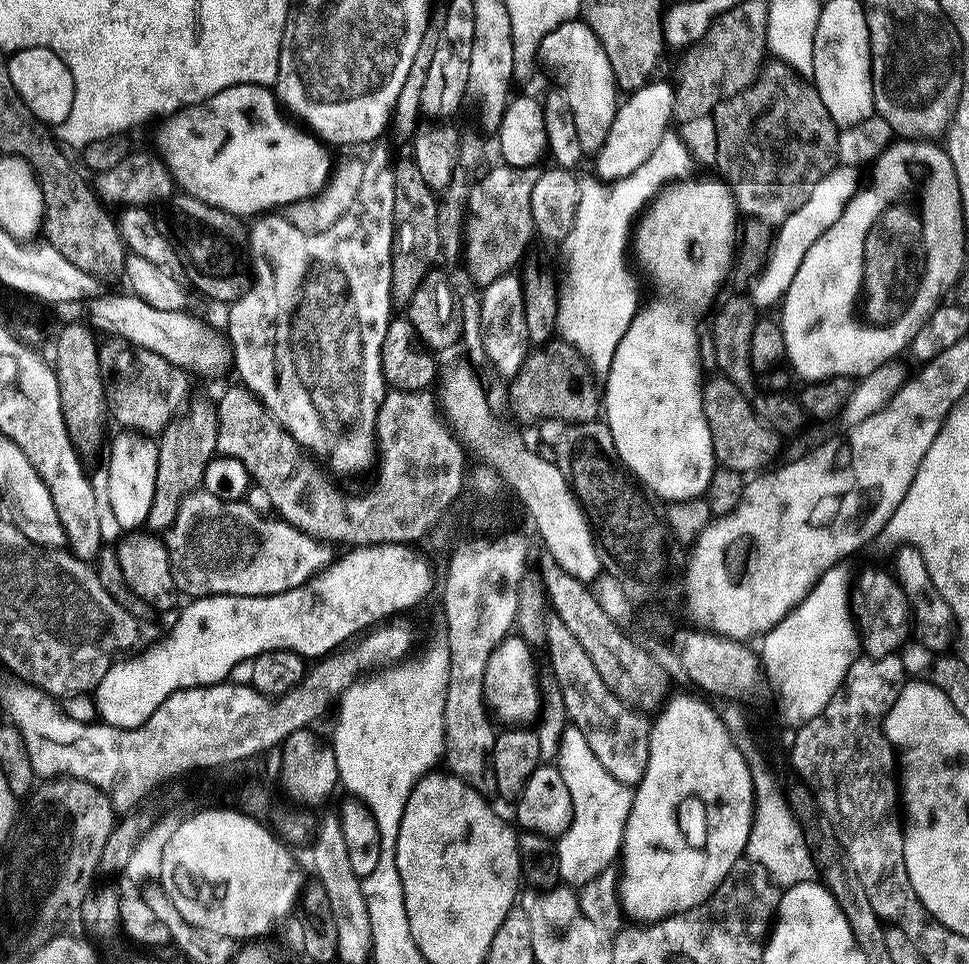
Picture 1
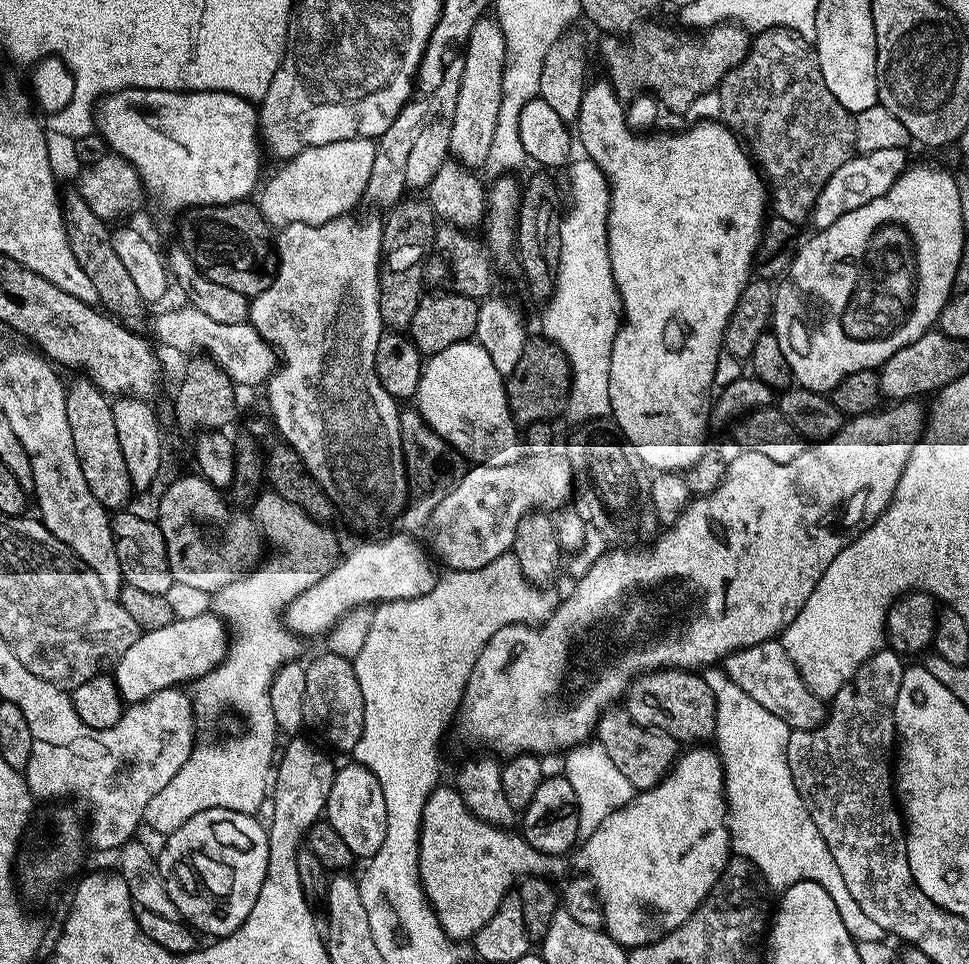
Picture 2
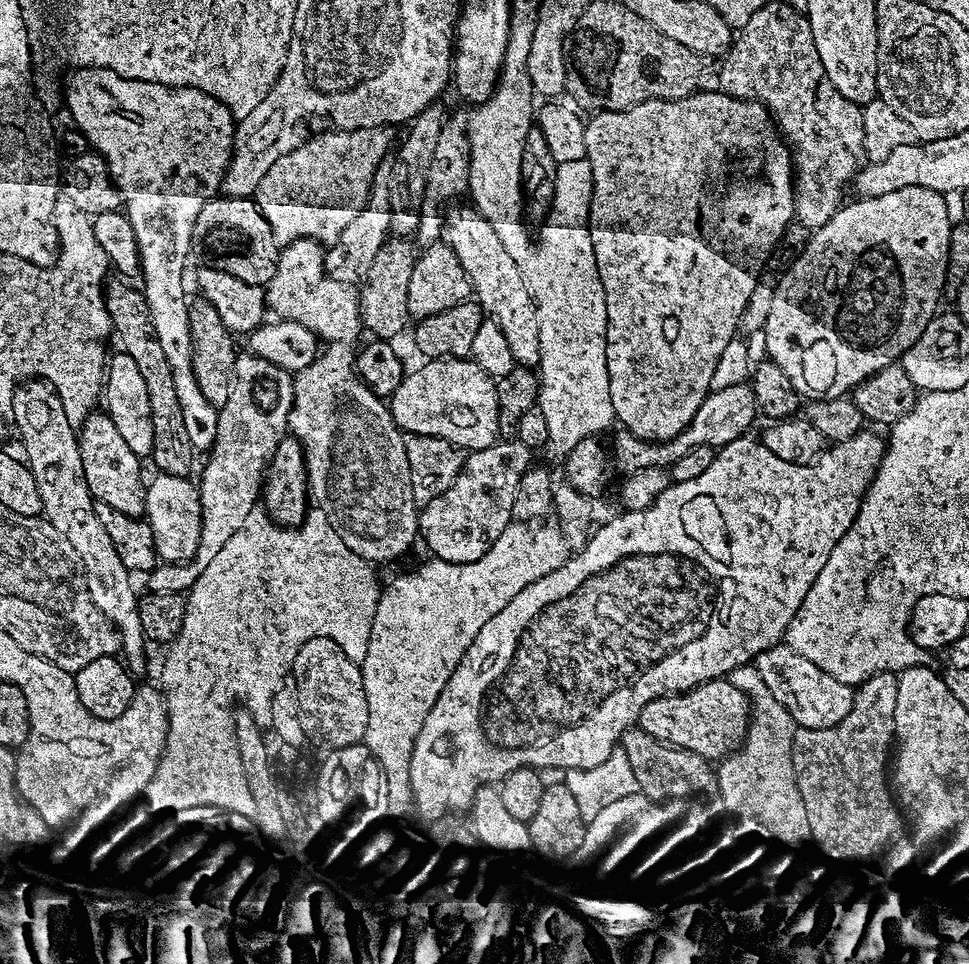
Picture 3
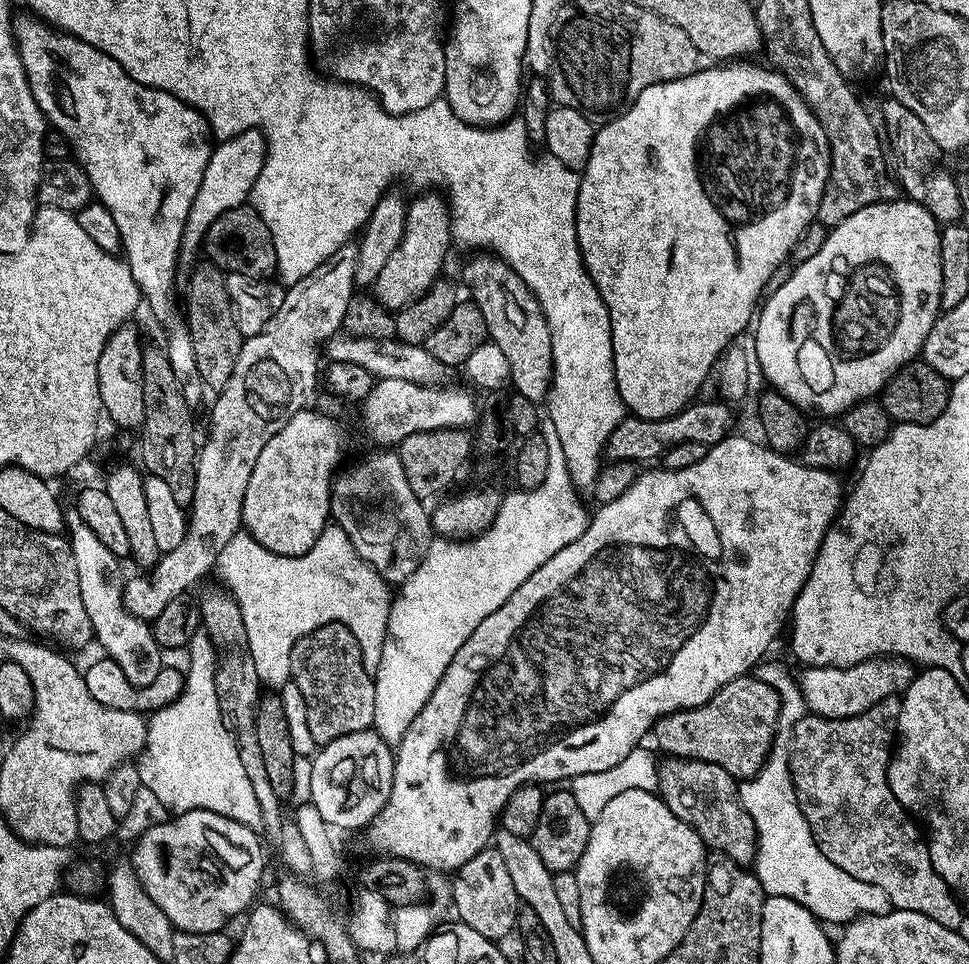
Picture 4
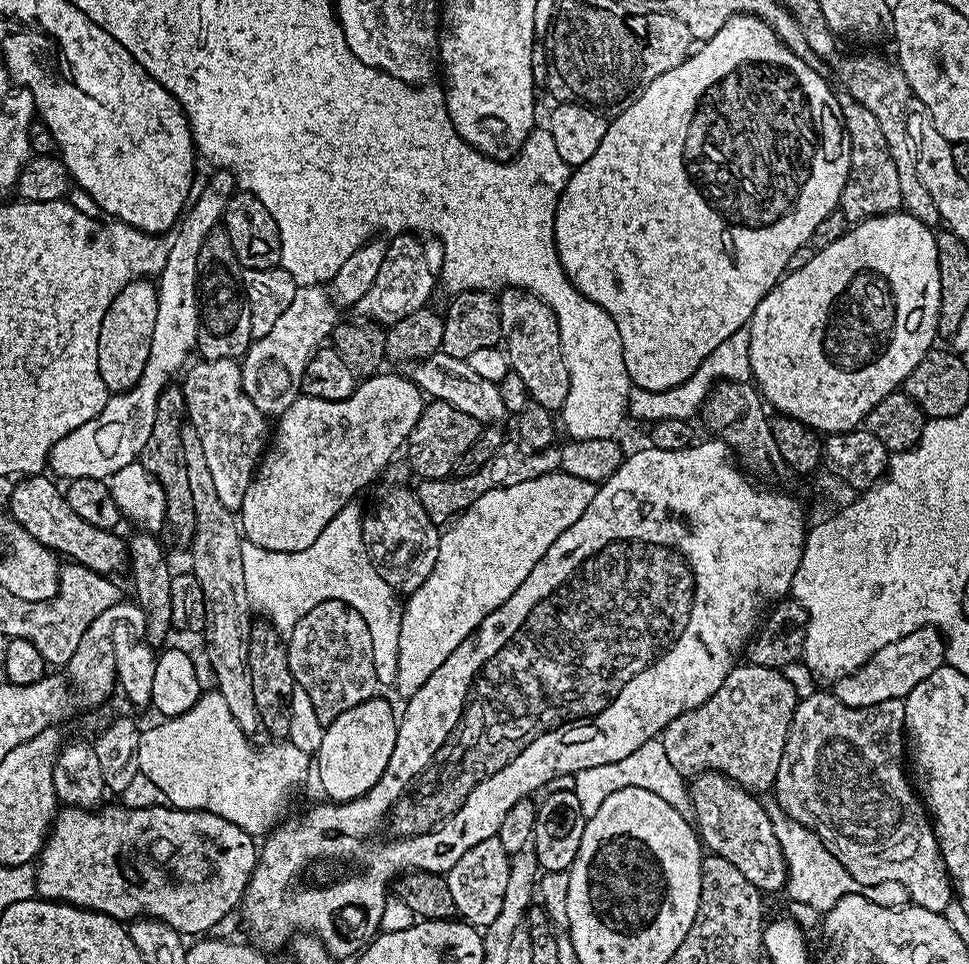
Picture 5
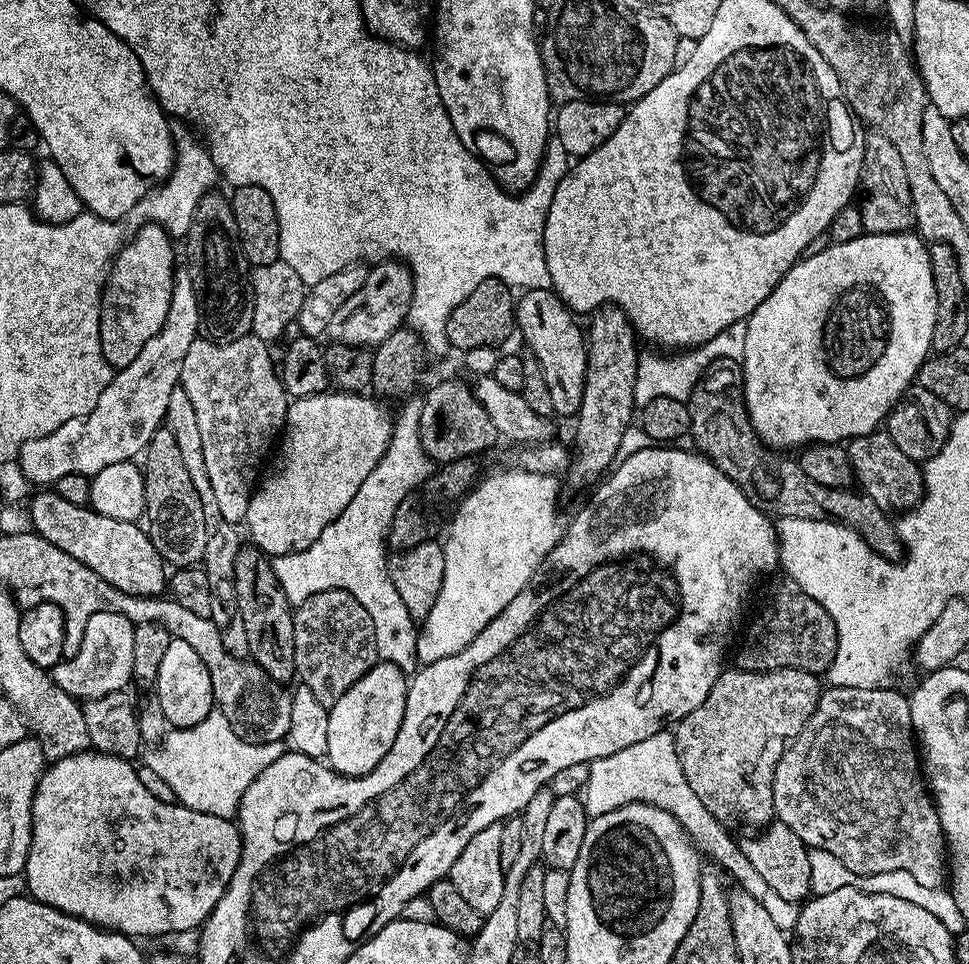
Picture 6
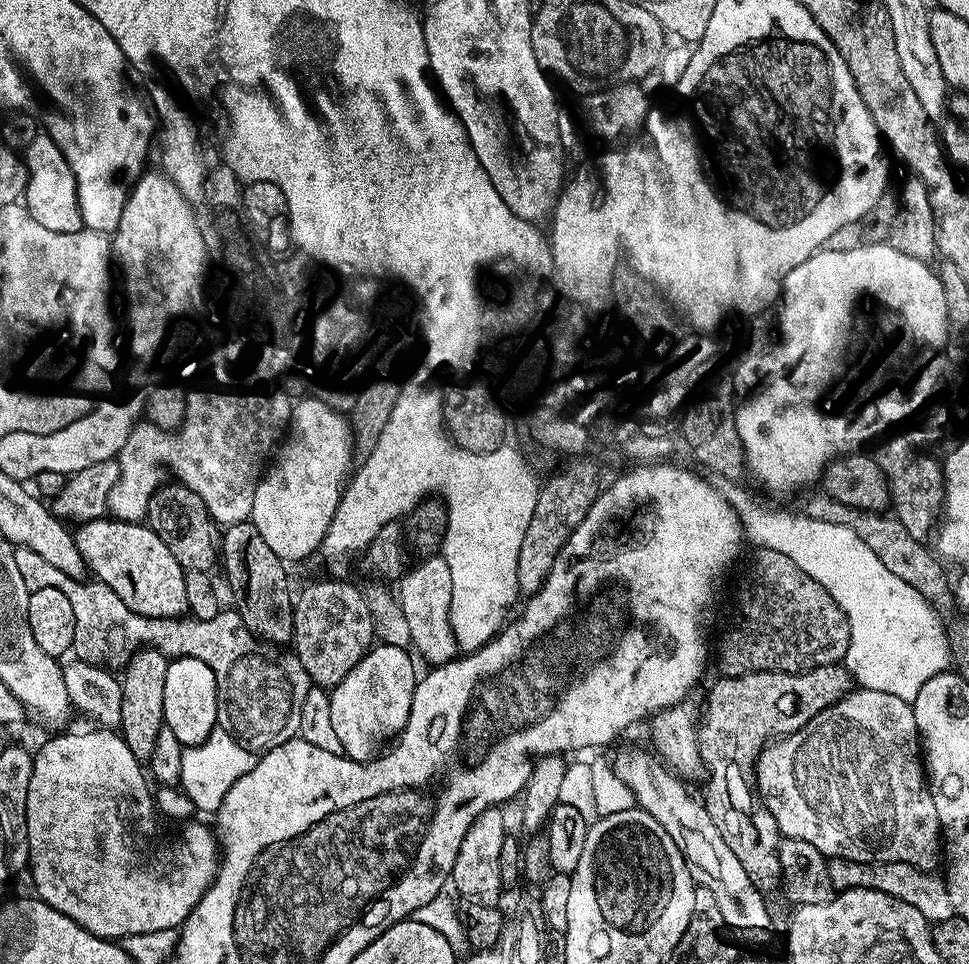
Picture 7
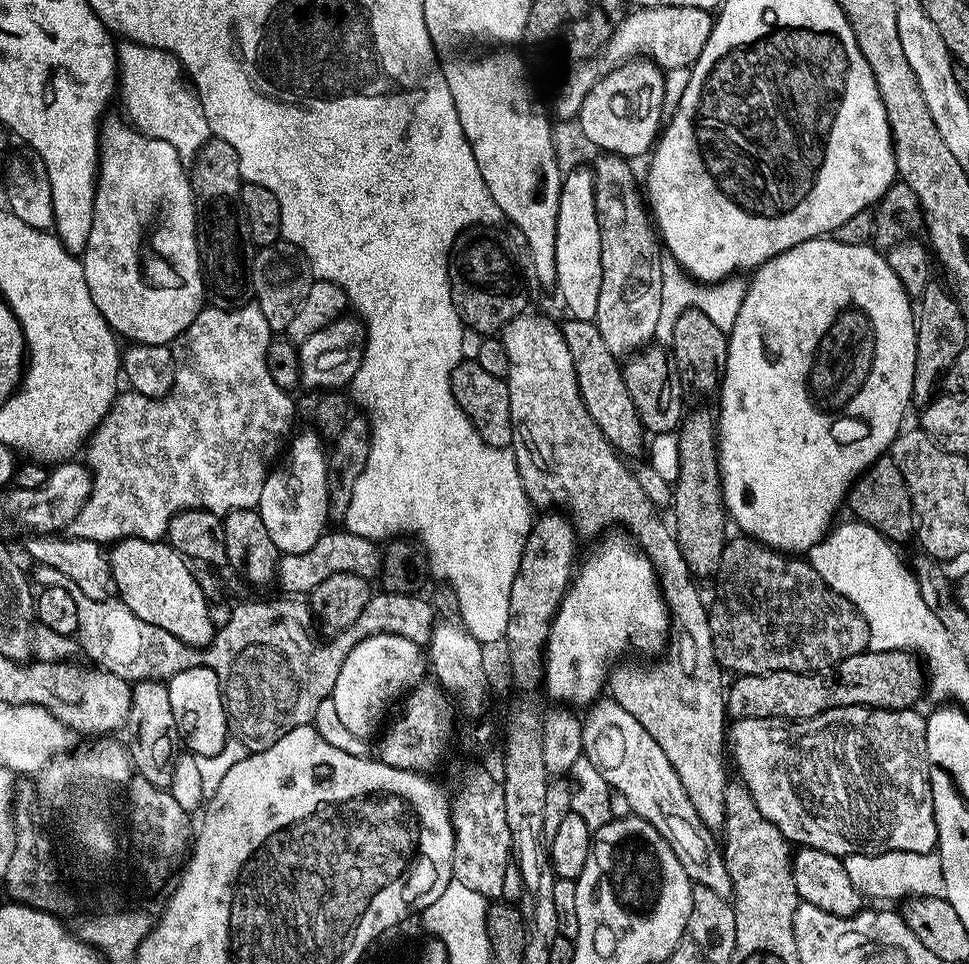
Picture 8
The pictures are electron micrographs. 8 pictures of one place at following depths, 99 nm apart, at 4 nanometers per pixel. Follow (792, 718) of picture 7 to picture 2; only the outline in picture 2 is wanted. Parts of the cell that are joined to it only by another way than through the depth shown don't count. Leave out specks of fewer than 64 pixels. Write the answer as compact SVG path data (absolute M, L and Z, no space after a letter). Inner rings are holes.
M662 668L637 675L622 700L638 726L655 729L678 742L708 742L715 730L715 698L700 674L683 668Z

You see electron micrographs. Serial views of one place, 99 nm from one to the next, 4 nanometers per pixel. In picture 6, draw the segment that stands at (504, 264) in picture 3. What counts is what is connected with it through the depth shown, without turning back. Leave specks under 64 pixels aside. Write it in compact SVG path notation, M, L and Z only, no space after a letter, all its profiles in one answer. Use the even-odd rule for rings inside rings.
M529 288L521 296L524 297L515 301L515 331L518 336L520 332L526 346L524 348L538 360L542 368L555 415L575 417L582 402L587 374L588 350L585 333L582 328L580 332L576 325L577 317L572 309L567 308L552 288Z

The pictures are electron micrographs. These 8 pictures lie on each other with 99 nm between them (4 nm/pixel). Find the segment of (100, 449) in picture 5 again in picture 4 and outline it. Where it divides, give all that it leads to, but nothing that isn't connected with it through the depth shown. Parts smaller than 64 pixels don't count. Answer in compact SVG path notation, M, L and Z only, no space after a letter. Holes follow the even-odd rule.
M247 128L242 134L232 136L228 140L219 141L213 147L210 162L206 162L206 170L202 174L202 186L198 186L198 194L194 196L194 206L190 206L190 214L186 214L186 226L182 230L180 259L178 261L181 269L191 269L197 263L198 257L196 255L201 255L204 239L210 230L210 226L214 226L214 222L218 218L222 218L222 214L226 214L226 210L241 207L251 197L252 187L254 182L258 182L258 174L262 174L262 166L267 153L268 143L264 141L264 134L259 128Z

